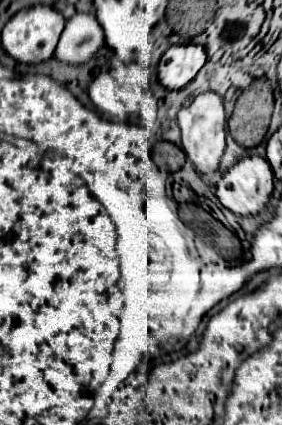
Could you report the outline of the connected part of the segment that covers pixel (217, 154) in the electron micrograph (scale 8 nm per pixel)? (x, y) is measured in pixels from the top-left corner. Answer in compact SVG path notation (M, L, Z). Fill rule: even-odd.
M204 92L192 100L192 104L178 112L178 126L182 130L182 148L192 160L200 176L210 176L218 170L220 158L226 148L226 116L222 98L214 92Z

